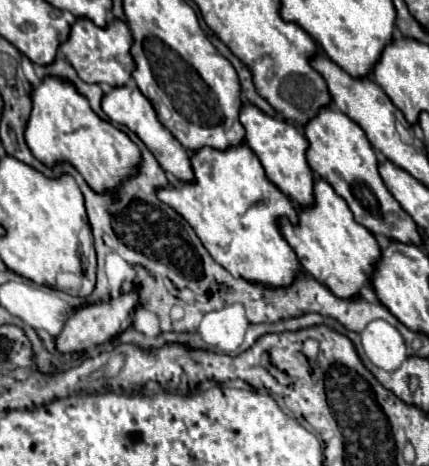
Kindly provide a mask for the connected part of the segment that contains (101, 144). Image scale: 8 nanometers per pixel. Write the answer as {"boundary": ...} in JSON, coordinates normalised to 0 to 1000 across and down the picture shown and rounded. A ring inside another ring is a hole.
{"boundary":[[[107,161],[93,174],[93,182],[75,187],[70,212],[75,212],[75,242],[70,242],[56,294],[61,294],[61,307],[75,324],[75,333],[84,341],[93,341],[98,350],[107,350],[107,354],[121,354],[131,345],[168,350],[186,367],[186,376],[200,384],[200,393],[210,393],[210,401],[219,401],[219,410],[247,410],[247,401],[270,401],[275,384],[284,384],[284,376],[294,376],[294,367],[303,367],[303,358],[312,358],[312,350],[322,350],[326,320],[317,315],[317,307],[308,307],[308,298],[284,277],[233,255],[205,225],[205,212],[196,204],[186,204],[182,191],[159,170],[145,170],[131,161]]]}

